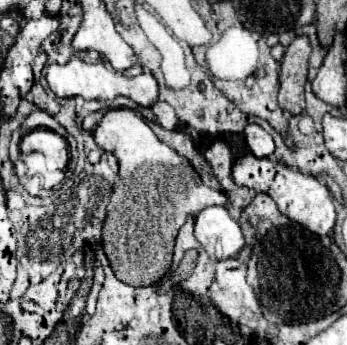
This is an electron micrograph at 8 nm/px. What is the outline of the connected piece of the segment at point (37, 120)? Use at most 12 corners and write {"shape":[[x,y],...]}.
{"shape":[[34,111],[16,133],[24,135],[34,129],[50,129],[66,135],[46,111]]}

